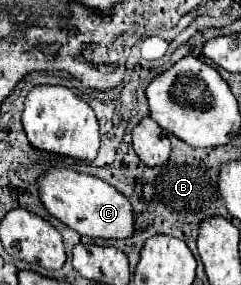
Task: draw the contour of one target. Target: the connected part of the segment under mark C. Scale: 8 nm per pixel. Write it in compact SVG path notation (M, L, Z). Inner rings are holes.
M51 169L39 179L41 201L47 211L67 227L85 237L127 239L135 233L135 213L131 203L113 185L73 169Z

